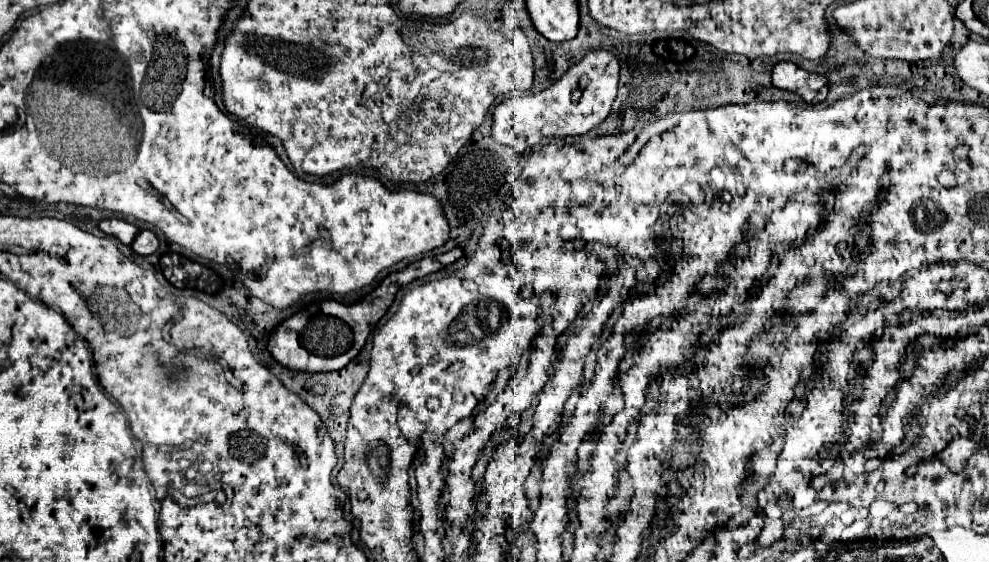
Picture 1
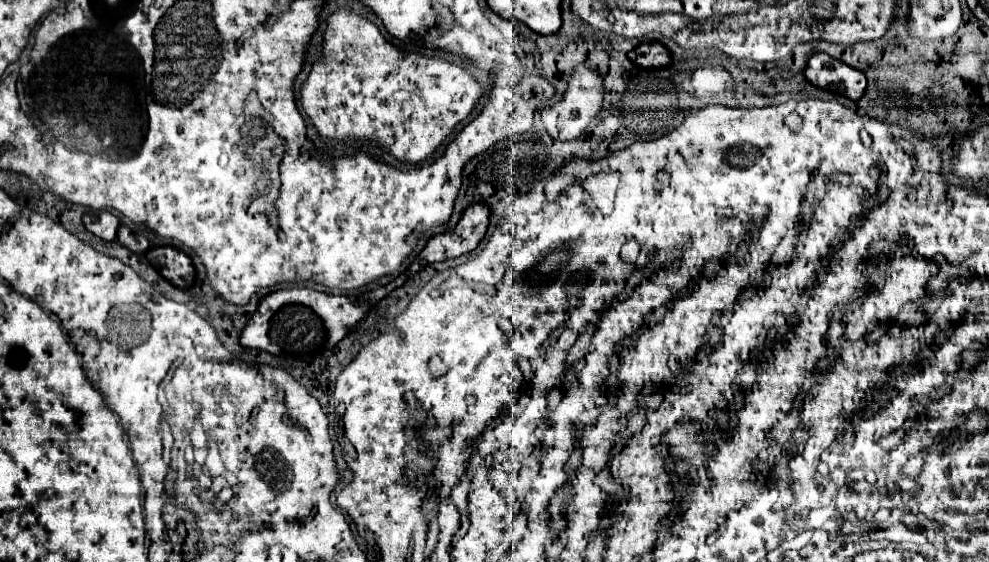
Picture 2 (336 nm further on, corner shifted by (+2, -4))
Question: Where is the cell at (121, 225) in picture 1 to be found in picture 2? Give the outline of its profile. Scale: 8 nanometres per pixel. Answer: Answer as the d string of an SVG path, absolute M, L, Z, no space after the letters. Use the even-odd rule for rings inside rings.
M87 212L83 216L83 224L89 232L93 232L95 236L113 242L117 238L117 230L119 230L119 218L111 212Z

